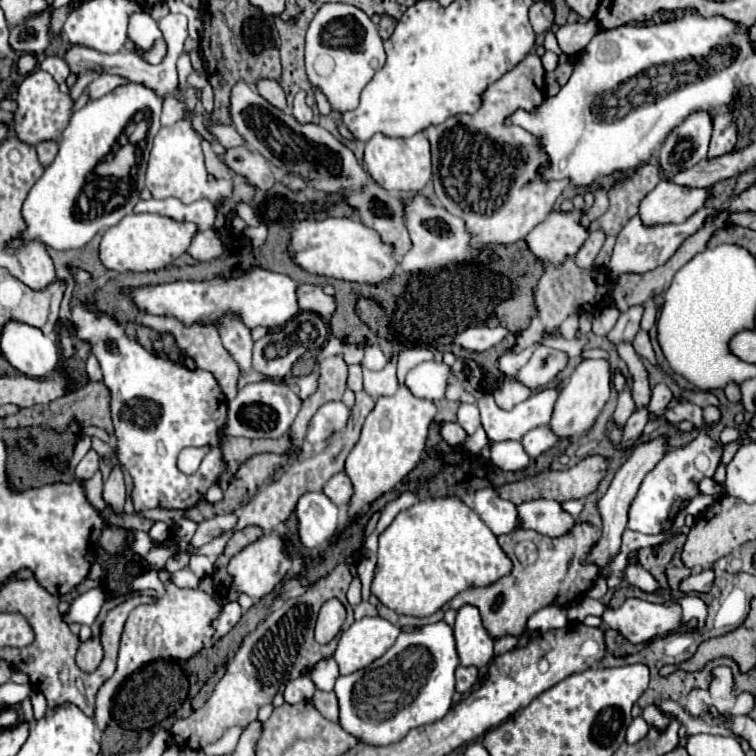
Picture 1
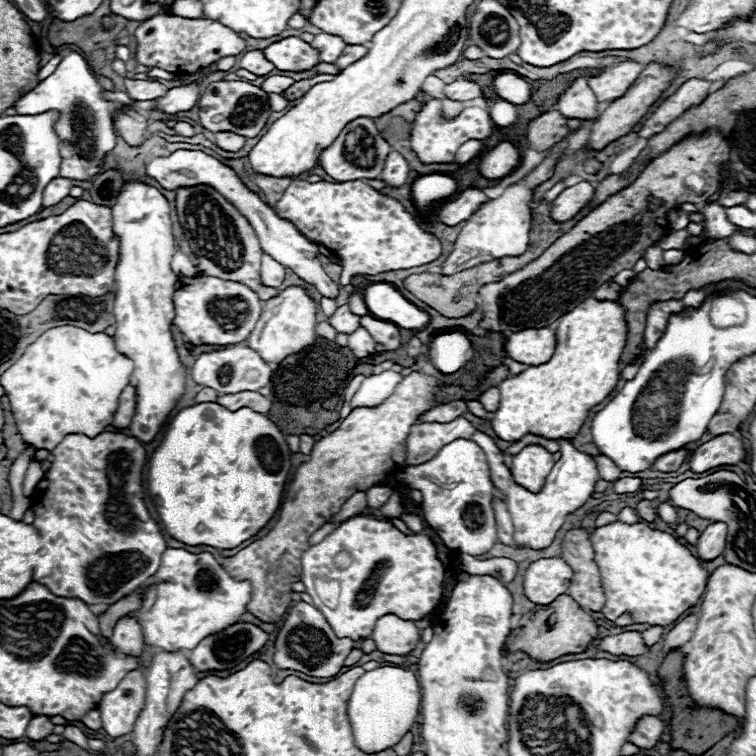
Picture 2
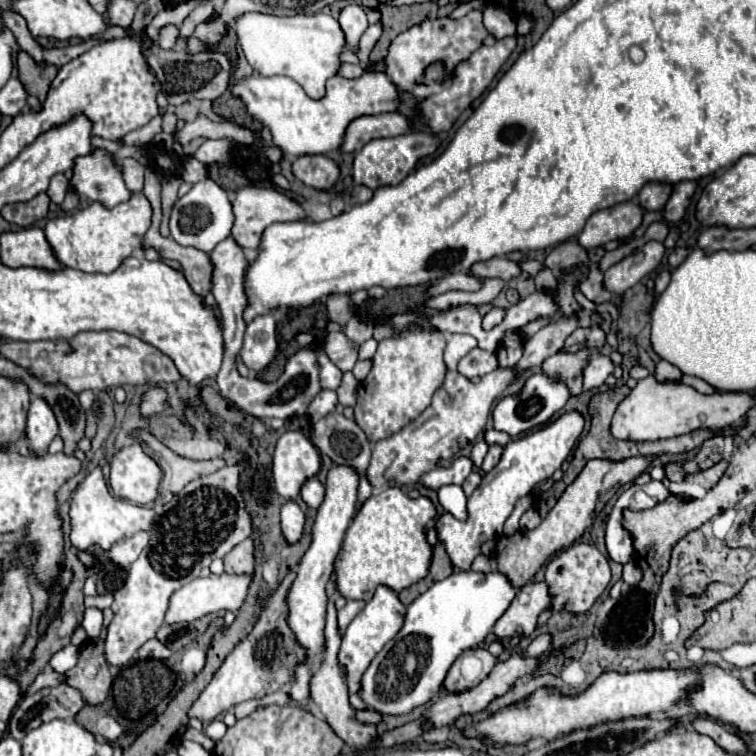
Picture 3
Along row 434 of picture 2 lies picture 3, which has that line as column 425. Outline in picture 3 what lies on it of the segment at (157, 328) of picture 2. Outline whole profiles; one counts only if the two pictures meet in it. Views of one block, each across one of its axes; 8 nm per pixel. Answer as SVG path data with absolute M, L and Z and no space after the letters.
M412 132L400 134L394 138L370 140L356 156L354 156L354 170L352 178L356 184L364 184L372 190L380 186L396 186L400 184L416 166L416 162L428 154L432 154L440 146L440 138L430 132Z

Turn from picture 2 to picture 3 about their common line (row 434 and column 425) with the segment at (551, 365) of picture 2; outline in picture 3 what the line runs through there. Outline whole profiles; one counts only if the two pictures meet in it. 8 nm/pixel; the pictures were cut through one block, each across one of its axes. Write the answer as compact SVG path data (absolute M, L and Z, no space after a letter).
M388 486L386 490L366 498L352 518L340 554L334 560L336 590L346 600L368 602L380 584L400 592L422 580L428 574L432 560L432 548L426 542L422 528L434 518L436 510L426 496L412 500L396 486Z

